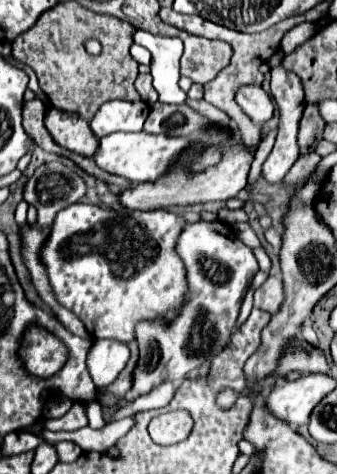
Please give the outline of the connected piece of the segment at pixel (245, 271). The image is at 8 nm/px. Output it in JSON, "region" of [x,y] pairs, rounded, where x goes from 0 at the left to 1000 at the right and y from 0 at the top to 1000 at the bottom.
{"region":[[[665,468],[552,473],[528,502],[522,532],[546,549],[558,574],[564,637],[504,688],[481,688],[475,679],[421,679],[404,692],[415,759],[398,781],[398,814],[380,827],[380,844],[433,831],[475,806],[534,806],[611,759],[629,759],[677,726],[724,620],[766,574],[754,532],[706,502],[700,485]]]}

